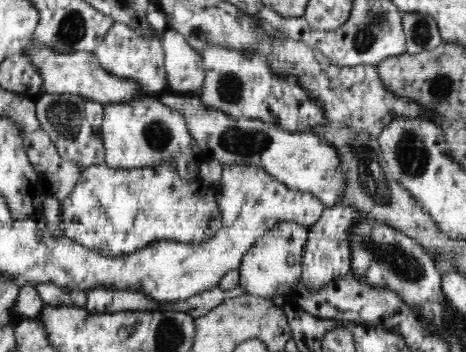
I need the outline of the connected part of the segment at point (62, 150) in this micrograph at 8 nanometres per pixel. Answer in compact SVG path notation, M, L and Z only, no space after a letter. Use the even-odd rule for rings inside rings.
M42 92L34 98L36 117L39 119L41 130L49 136L53 145L57 147L59 155L65 160L79 163L81 168L105 162L105 147L101 134L94 131L91 123L86 119L84 98L74 94L47 94Z

